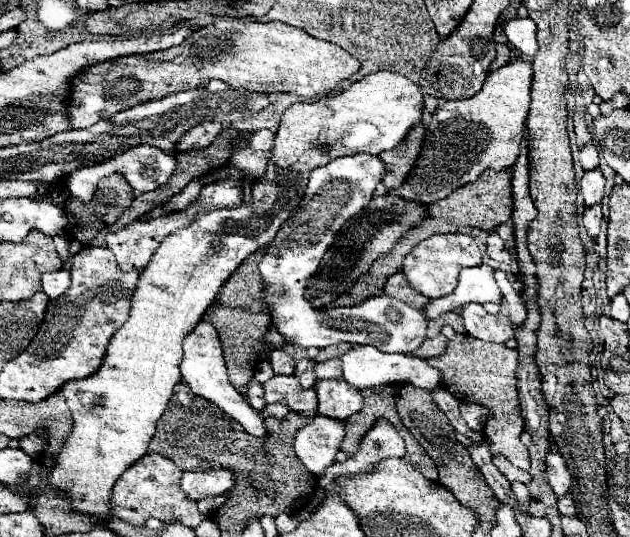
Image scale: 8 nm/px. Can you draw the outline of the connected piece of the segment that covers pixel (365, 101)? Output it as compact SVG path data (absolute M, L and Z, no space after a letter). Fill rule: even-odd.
M373 72L335 96L321 98L317 102L297 102L281 116L281 126L275 136L273 156L269 160L267 172L251 186L253 202L241 204L237 208L221 208L197 214L191 226L179 230L177 234L169 234L161 242L151 262L143 270L137 290L133 292L129 320L121 326L121 330L113 334L107 346L105 362L101 362L99 370L89 378L67 382L61 388L75 424L69 440L59 452L59 458L55 462L57 468L51 472L51 482L57 490L73 498L75 510L97 514L103 520L109 518L109 498L115 480L123 474L125 468L147 454L147 446L155 434L155 424L163 416L175 384L181 380L179 364L183 360L181 344L185 336L189 330L193 330L193 326L197 326L205 310L215 300L223 282L239 268L239 264L259 248L265 248L275 238L281 224L301 202L313 168L325 166L333 158L351 156L357 152L379 156L385 150L395 150L407 138L411 126L421 124L421 120L423 94L407 76L395 72Z

